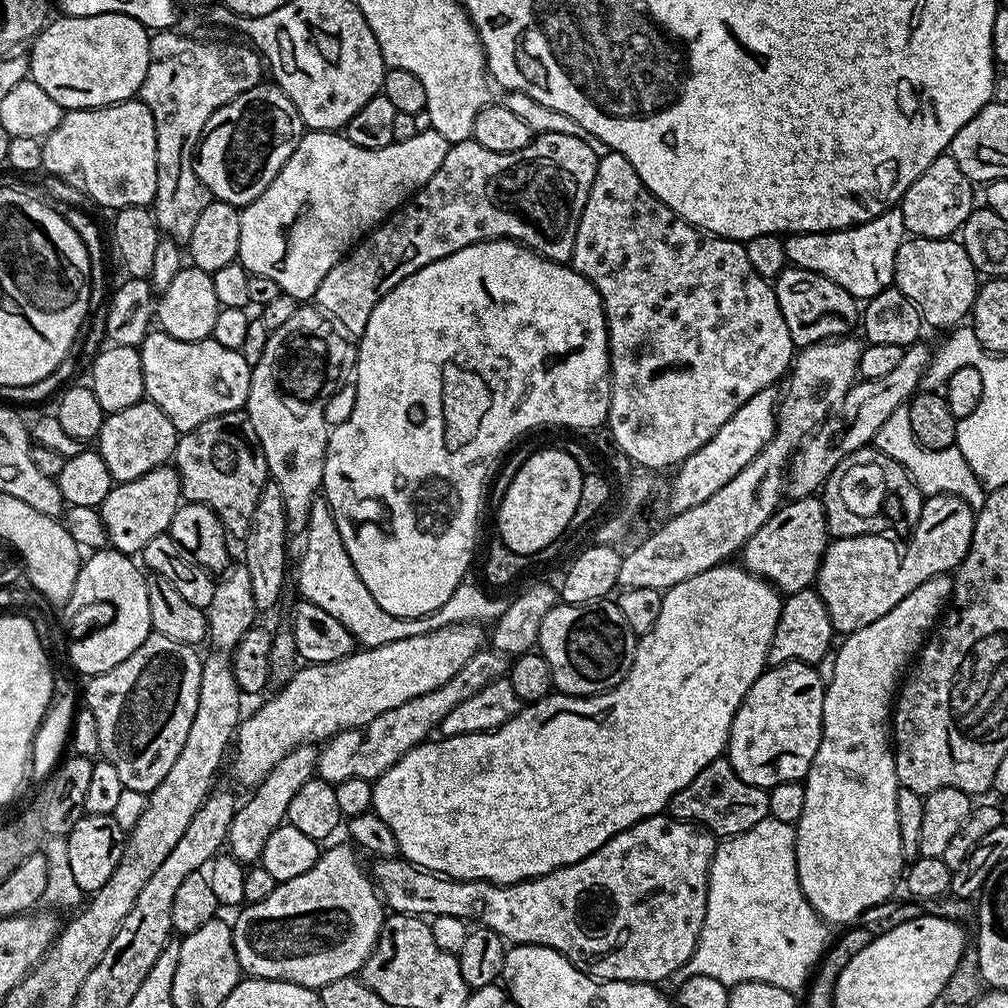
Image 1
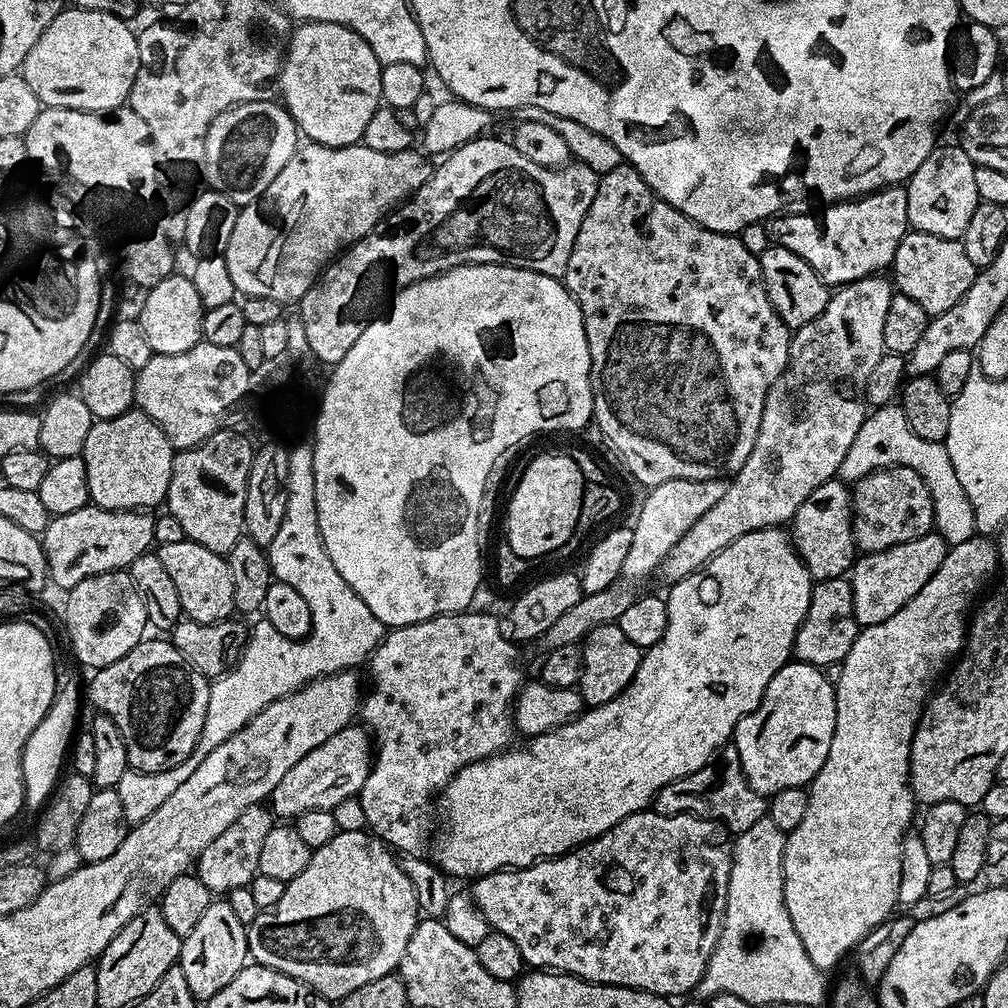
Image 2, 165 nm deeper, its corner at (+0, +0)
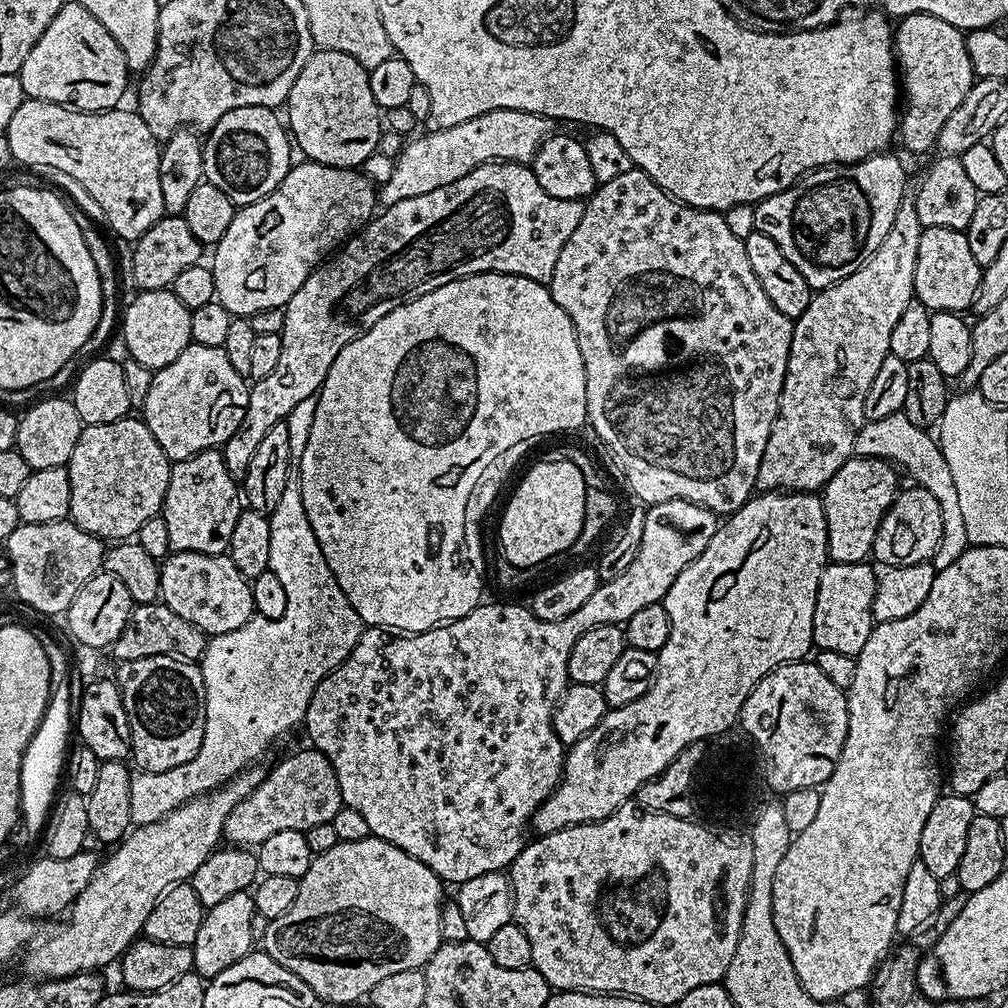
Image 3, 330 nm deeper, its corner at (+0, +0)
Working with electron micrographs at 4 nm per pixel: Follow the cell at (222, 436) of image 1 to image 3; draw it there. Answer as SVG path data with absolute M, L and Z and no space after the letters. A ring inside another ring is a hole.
M223 451L199 452L173 463L162 509L172 552L225 555L230 546L230 534L234 534L241 511L242 492L238 481L232 477L230 470L226 470Z

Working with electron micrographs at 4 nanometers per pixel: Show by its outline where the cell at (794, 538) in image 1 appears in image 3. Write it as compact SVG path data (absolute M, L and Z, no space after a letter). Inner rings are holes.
M853 455L822 489L826 510L828 558L833 564L863 564L872 555L874 538L886 510L896 500L897 469L887 460Z

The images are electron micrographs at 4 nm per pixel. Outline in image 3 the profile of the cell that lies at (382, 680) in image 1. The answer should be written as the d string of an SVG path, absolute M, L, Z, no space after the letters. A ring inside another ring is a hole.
M249 766L243 772L239 772L234 779L215 788L213 792L195 796L193 800L178 806L158 822L133 827L113 851L117 852L105 864L103 861L97 867L94 878L90 878L86 888L78 894L66 913L68 921L49 940L27 949L23 957L24 972L28 975L25 977L36 982L56 980L58 977L73 976L79 972L96 972L107 964L115 965L124 951L137 940L140 933L143 933L150 909L154 907L154 902L158 902L160 895L170 886L191 881L198 866L202 866L202 862L206 862L209 854L216 851L224 834L226 818L230 818L230 810L234 810L234 806L238 806L242 798L251 794L264 780L265 775L265 769L260 769L260 766Z

